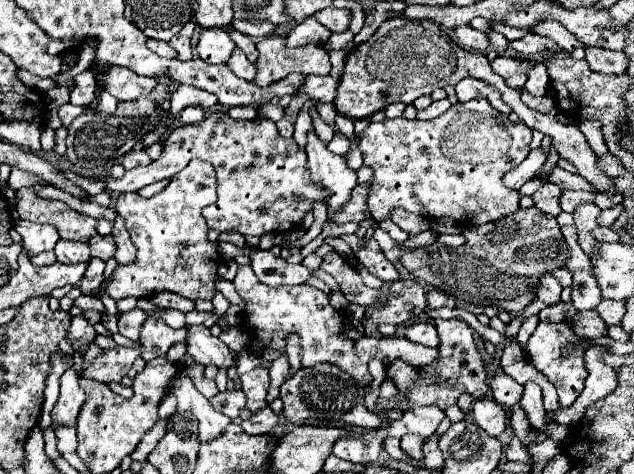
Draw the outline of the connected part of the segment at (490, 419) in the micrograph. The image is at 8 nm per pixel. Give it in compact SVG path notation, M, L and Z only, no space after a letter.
M488 398L476 400L472 404L472 418L490 436L500 436L506 428L506 420L508 420L506 410L498 402L488 400Z

